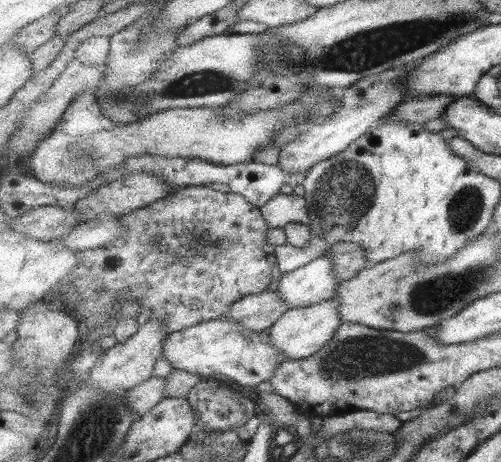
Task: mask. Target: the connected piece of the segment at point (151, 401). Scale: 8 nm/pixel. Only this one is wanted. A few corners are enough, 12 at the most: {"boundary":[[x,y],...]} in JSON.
{"boundary":[[168,376],[152,379],[127,393],[139,418],[167,399]]}

